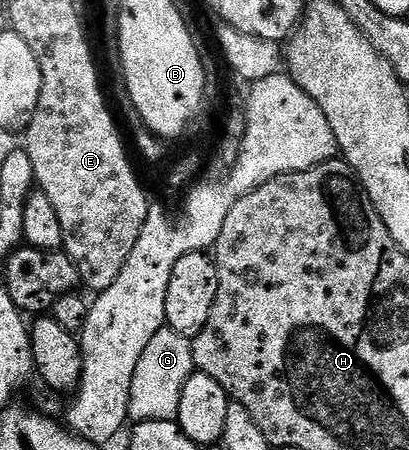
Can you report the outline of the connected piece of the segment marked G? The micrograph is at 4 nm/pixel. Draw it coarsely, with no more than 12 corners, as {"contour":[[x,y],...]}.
{"contour":[[169,326],[140,354],[129,419],[177,421],[192,343]]}

